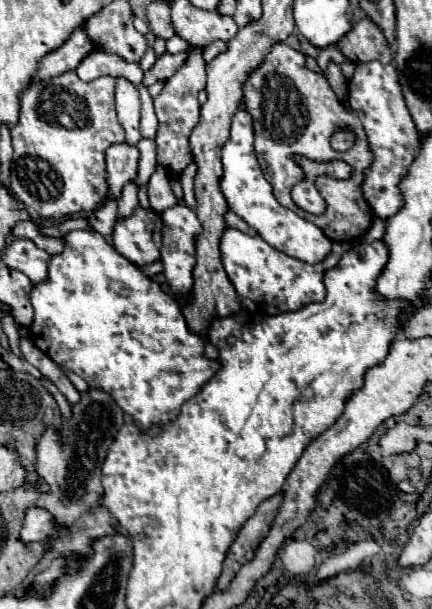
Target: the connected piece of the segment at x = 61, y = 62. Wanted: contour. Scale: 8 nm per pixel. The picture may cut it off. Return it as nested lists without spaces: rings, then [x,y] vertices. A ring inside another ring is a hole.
[[[78,27],[68,41],[64,41],[62,47],[50,51],[48,55],[44,55],[40,61],[38,61],[38,71],[34,75],[32,81],[42,81],[42,79],[52,79],[60,73],[66,73],[66,71],[74,71],[78,67],[78,63],[90,53],[94,51],[94,45],[92,41],[88,39],[88,35],[84,33],[82,27]]]

